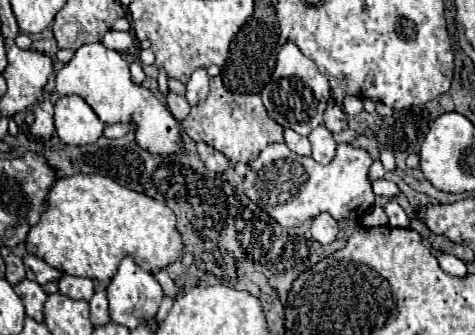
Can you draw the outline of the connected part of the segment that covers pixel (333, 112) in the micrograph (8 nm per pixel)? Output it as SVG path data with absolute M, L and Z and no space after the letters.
M331 99L327 109L325 109L325 127L331 133L339 133L343 129L347 129L347 117L343 113L343 109L339 105L335 105L335 101Z

